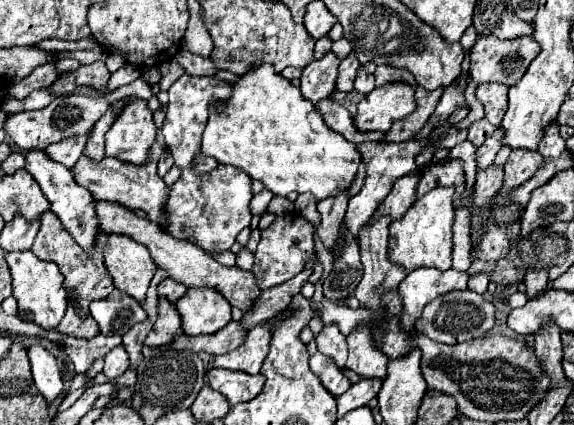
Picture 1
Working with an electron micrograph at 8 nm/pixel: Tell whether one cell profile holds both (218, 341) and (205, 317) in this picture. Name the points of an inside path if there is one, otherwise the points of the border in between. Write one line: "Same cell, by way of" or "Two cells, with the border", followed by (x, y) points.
Two cells, with the border (182, 331), (189, 336), (212, 334), (224, 328), (232, 321)

